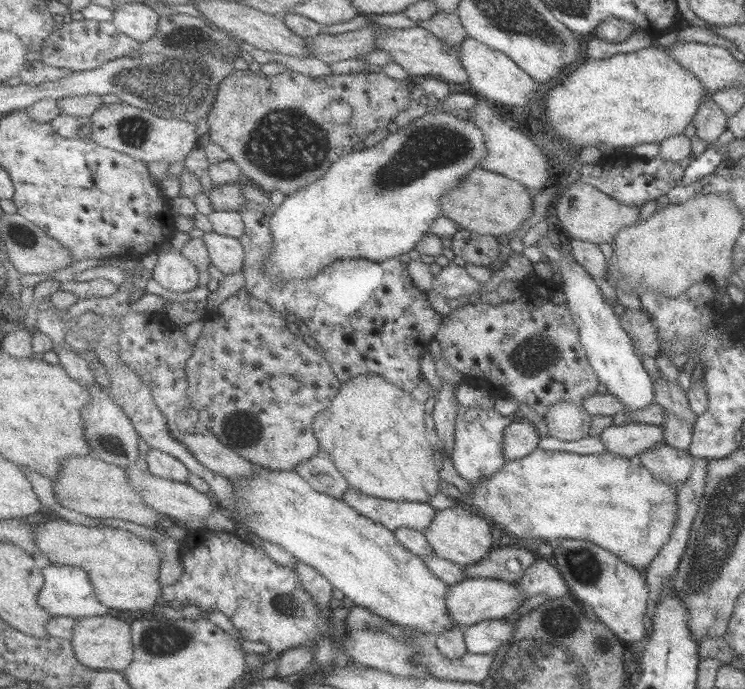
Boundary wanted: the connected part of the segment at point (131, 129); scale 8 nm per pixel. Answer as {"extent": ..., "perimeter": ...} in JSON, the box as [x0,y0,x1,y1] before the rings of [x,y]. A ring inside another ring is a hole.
{"extent":[91,103,201,165],"perimeter":[[[105,103],[99,107],[91,116],[92,118],[92,139],[107,148],[123,152],[137,161],[145,163],[164,162],[169,165],[175,162],[183,162],[193,150],[198,147],[201,136],[197,133],[197,126],[189,121],[181,119],[165,118],[141,107],[127,103]]]}

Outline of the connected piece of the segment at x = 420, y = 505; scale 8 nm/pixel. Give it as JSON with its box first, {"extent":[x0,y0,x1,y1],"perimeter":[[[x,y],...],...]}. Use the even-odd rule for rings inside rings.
{"extent":[342,487,438,532],"perimeter":[[[350,487],[342,500],[363,516],[370,517],[393,532],[399,528],[413,528],[425,532],[433,526],[435,515],[438,514],[427,502],[383,500],[377,496],[363,494],[358,488],[353,487]]]}

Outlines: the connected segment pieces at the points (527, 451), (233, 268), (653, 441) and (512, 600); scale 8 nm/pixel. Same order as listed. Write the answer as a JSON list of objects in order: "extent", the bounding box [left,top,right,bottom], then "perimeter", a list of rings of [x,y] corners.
[{"extent":[504,417,542,460],"perimeter":[[[527,417],[512,422],[504,432],[505,455],[508,460],[519,460],[530,455],[542,442],[535,426]]]},{"extent":[203,232,246,275],"perimeter":[[[218,232],[204,233],[203,239],[212,258],[212,266],[224,275],[244,270],[246,250],[241,239],[225,236]]]},{"extent":[598,421,664,460],"perimeter":[[[628,421],[621,424],[621,426],[614,424],[607,426],[598,434],[598,437],[603,443],[603,448],[606,448],[606,452],[633,460],[635,456],[645,449],[664,442],[662,430],[659,425],[631,423]]]},{"extent":[448,579,526,628],"perimeter":[[[465,579],[463,582],[450,585],[448,608],[450,617],[459,627],[467,628],[484,620],[505,619],[512,615],[517,608],[523,606],[526,596],[518,590],[518,584],[505,580]]]}]

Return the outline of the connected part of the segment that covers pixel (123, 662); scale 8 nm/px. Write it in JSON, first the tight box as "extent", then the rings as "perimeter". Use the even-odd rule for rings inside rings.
{"extent":[71,616,135,671],"perimeter":[[[115,616],[85,617],[76,620],[75,638],[71,641],[76,657],[96,671],[124,671],[135,662],[132,623]]]}

